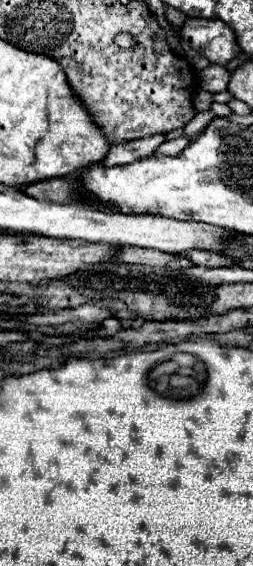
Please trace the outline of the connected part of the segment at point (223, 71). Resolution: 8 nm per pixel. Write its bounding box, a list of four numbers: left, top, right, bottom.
[200,63,230,93]

